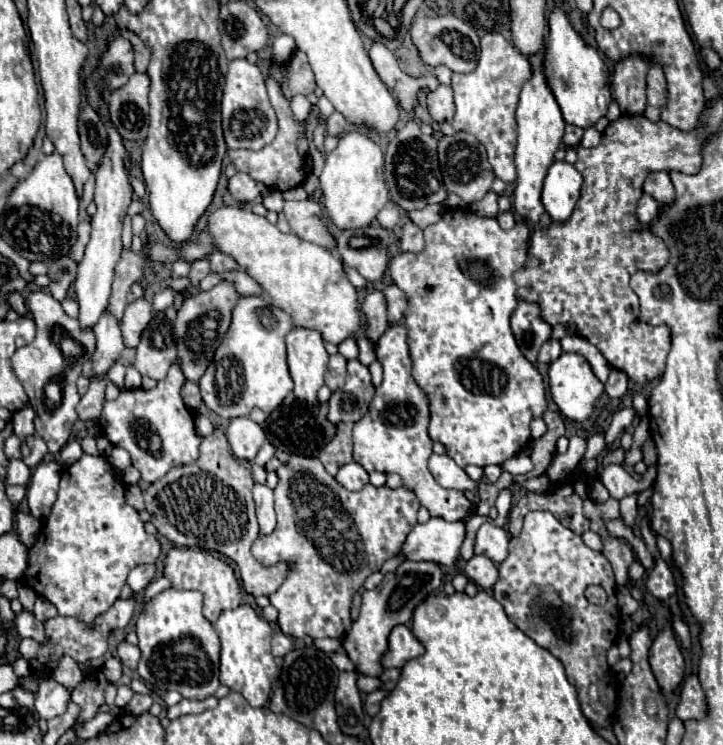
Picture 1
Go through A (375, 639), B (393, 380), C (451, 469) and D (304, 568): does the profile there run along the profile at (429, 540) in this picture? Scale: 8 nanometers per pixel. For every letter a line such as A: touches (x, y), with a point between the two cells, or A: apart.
A: touches (423, 560)
B: touches (447, 519)
C: apart
D: touches (404, 538)

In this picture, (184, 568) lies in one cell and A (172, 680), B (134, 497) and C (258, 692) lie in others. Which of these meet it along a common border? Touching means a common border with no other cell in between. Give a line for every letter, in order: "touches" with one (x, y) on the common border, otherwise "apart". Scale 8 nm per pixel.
A: touches (202, 597)
B: apart
C: touches (224, 610)

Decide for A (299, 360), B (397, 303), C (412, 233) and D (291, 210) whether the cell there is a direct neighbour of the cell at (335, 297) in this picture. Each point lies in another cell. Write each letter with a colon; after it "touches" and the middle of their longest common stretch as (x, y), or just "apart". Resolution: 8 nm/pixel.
A: touches (313, 328)
B: apart
C: apart
D: touches (310, 241)

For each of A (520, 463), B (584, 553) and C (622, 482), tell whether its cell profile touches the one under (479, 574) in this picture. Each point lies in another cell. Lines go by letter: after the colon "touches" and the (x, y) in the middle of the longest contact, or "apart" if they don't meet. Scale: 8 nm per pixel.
A: apart
B: touches (496, 580)
C: apart

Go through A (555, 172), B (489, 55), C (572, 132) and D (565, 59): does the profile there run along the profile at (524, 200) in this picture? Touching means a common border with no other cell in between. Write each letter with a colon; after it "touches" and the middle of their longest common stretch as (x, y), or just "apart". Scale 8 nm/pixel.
A: touches (542, 187)
B: touches (517, 129)
C: touches (563, 135)
D: touches (554, 95)

